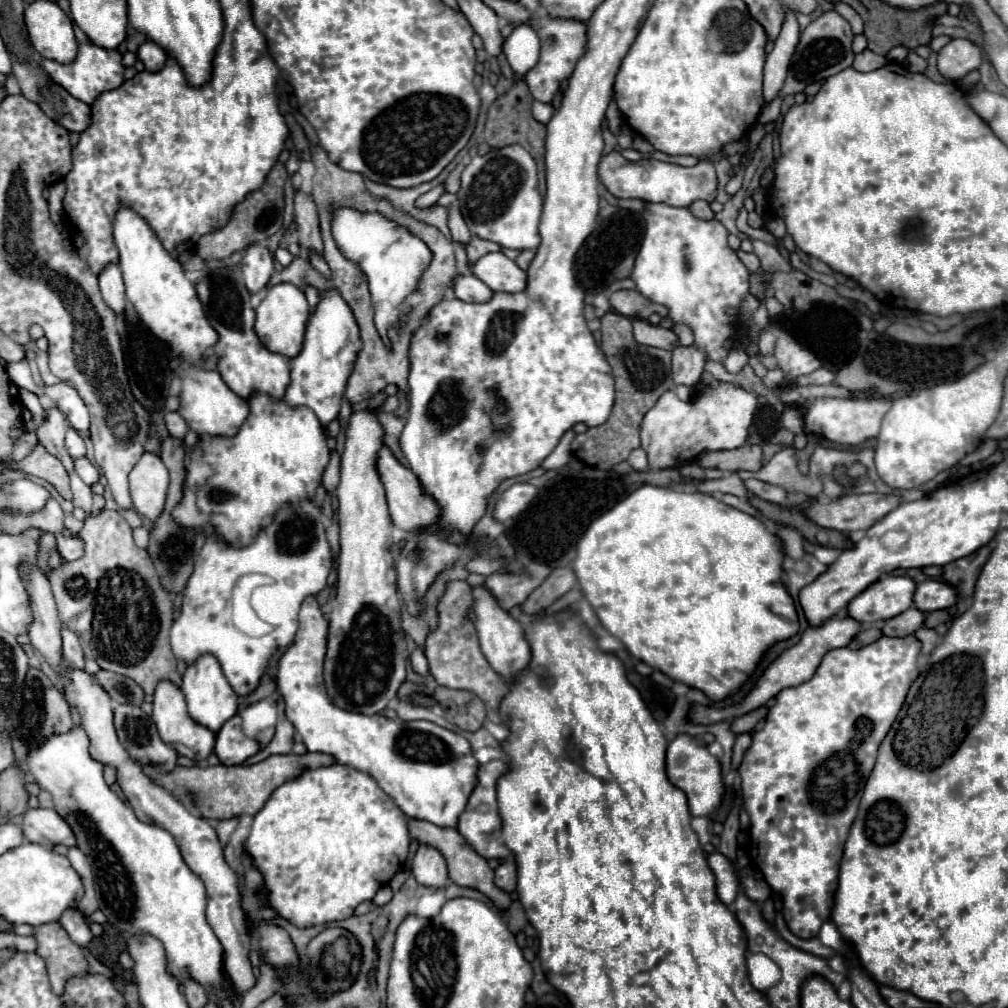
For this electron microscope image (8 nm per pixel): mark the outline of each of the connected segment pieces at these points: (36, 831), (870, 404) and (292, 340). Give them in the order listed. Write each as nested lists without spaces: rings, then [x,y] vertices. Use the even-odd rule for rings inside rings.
[[[41,807],[39,809],[27,809],[23,815],[21,827],[23,827],[25,839],[31,843],[51,847],[51,845],[67,843],[71,839],[71,845],[65,845],[65,847],[77,845],[77,839],[73,835],[71,827],[53,809],[41,809]]]
[[[817,399],[803,411],[807,433],[823,435],[825,439],[839,445],[859,445],[865,439],[877,437],[881,419],[889,411],[891,401],[887,399]]]
[[[277,283],[277,285],[269,287],[267,297],[257,307],[255,333],[267,349],[271,349],[283,357],[295,357],[301,351],[307,319],[309,319],[309,305],[307,305],[305,293],[293,283]]]

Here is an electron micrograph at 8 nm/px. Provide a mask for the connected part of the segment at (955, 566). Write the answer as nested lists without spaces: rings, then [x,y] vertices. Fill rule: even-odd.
[[[985,545],[985,547],[977,549],[975,553],[971,553],[969,557],[947,563],[943,567],[943,581],[947,581],[951,587],[955,587],[961,597],[973,595],[977,575],[981,573],[981,567],[987,563],[989,555],[991,555],[991,547]]]

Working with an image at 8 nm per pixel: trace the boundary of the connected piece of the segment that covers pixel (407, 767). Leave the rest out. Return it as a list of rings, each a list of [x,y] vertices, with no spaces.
[[[315,595],[307,597],[299,611],[299,631],[289,645],[289,649],[281,655],[277,667],[277,691],[285,701],[285,715],[293,723],[295,731],[301,735],[307,751],[327,753],[335,757],[339,763],[365,771],[377,779],[381,789],[399,805],[399,809],[411,817],[429,821],[437,827],[457,827],[459,815],[465,809],[465,803],[477,783],[477,767],[479,763],[473,757],[471,745],[465,737],[439,727],[431,721],[393,721],[383,715],[361,715],[351,713],[335,703],[331,703],[325,681],[323,681],[323,659],[325,659],[325,635],[329,633],[329,621],[323,613],[321,603]]]

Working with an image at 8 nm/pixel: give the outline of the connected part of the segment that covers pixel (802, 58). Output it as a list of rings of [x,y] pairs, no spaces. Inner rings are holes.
[[[837,11],[823,13],[817,21],[813,21],[801,33],[801,39],[797,43],[797,49],[795,49],[795,53],[791,57],[789,75],[785,79],[783,89],[779,91],[779,97],[761,109],[759,123],[765,125],[765,123],[771,123],[771,121],[777,119],[777,117],[771,117],[771,115],[779,115],[779,103],[781,103],[781,97],[783,95],[795,95],[795,93],[803,91],[809,83],[813,83],[813,81],[825,81],[827,77],[831,77],[831,75],[843,71],[843,69],[851,67],[853,57],[855,57],[855,53],[851,51],[851,41],[853,41],[851,27],[849,27],[849,23]]]

